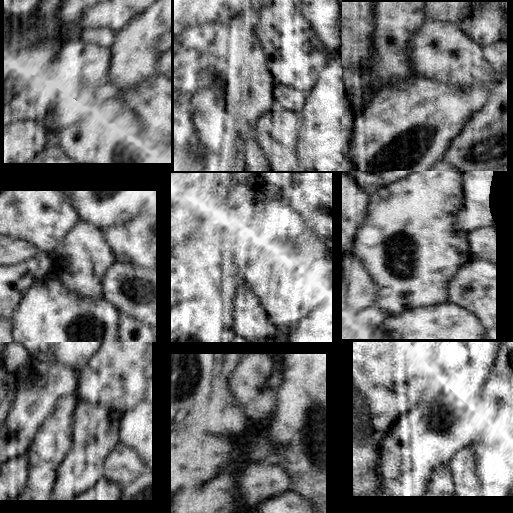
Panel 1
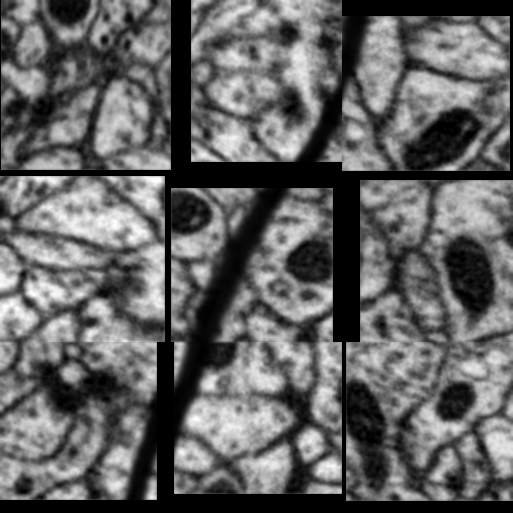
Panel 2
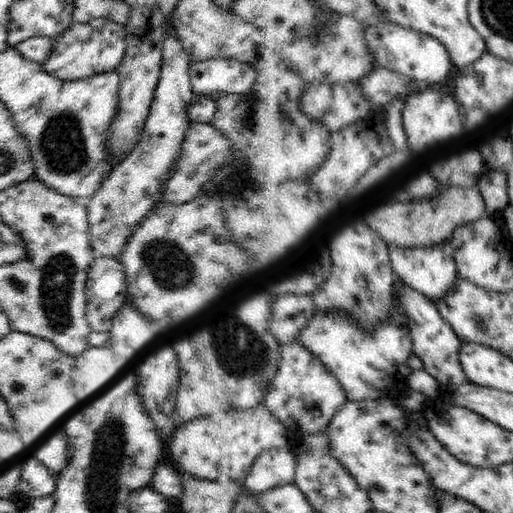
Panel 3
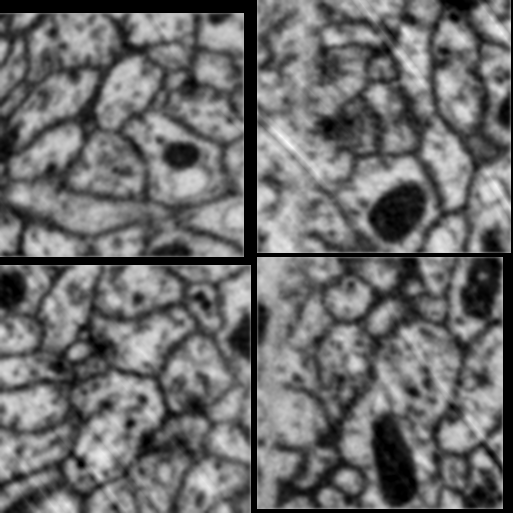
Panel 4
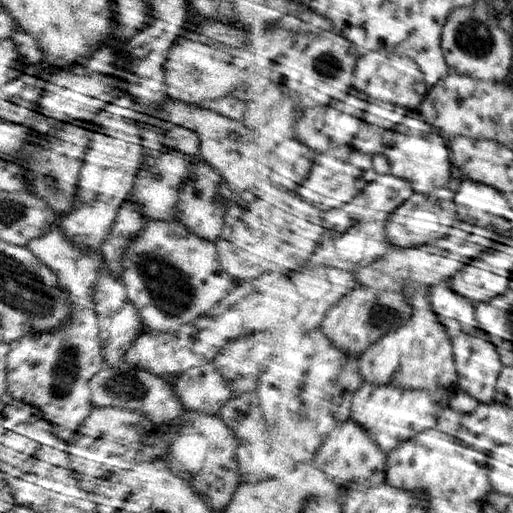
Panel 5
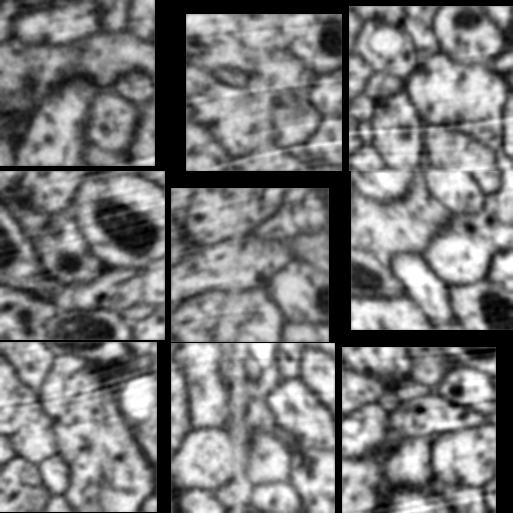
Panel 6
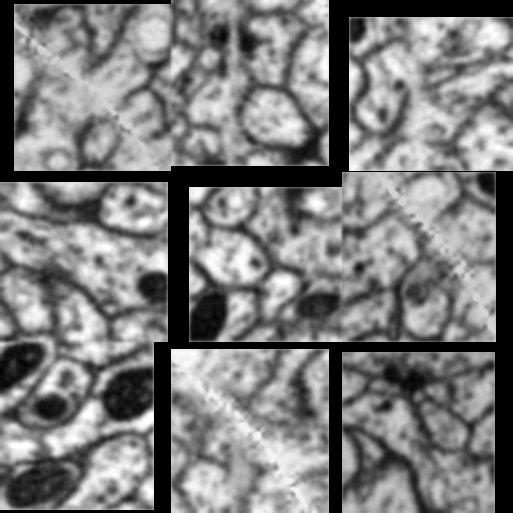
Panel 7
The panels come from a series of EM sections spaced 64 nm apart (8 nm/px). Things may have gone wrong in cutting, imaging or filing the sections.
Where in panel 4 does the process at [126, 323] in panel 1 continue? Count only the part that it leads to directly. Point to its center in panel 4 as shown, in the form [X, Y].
[202, 299]

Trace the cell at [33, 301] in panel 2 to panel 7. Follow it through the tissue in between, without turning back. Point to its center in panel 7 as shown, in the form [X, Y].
[232, 258]

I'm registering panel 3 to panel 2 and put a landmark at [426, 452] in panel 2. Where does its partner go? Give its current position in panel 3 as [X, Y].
[53, 466]

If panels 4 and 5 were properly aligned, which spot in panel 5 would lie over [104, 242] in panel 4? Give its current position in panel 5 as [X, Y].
[433, 289]

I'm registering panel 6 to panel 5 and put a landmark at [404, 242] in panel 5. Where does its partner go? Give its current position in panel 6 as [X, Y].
[379, 199]

